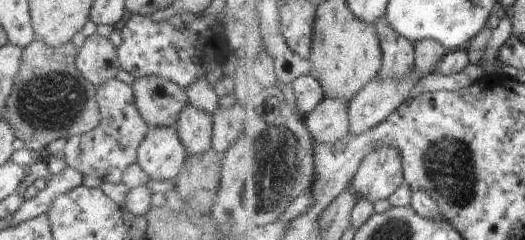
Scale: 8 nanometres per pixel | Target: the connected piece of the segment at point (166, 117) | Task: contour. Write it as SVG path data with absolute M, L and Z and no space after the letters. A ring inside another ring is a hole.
M160 76L136 78L131 87L136 108L151 128L176 127L182 108L189 104L184 89Z

